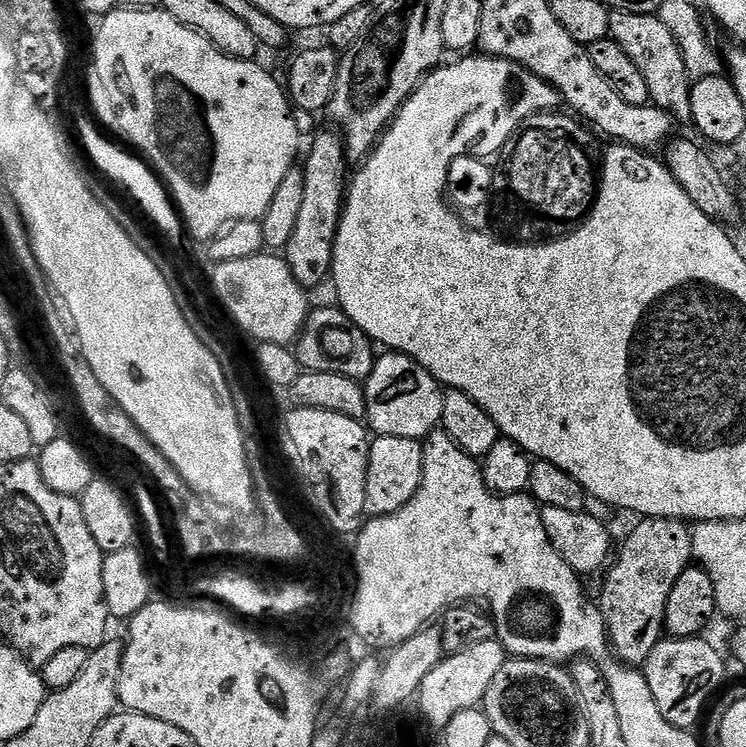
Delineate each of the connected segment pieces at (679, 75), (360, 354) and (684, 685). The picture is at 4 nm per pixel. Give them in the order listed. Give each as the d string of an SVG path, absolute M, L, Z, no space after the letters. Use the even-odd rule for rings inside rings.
M610 11L610 39L618 42L622 50L626 50L638 70L646 78L646 86L650 90L650 101L655 107L668 112L673 121L691 121L690 94L693 81L688 78L686 62L682 62L682 50L678 50L678 42L674 42L674 34L661 22L656 14L634 14L633 12Z
M339 306L313 307L309 311L308 320L304 323L300 339L294 345L294 351L300 359L301 369L310 372L326 370L329 374L346 374L346 378L354 378L361 382L368 379L370 370L376 365L378 355L373 340Z
M675 638L661 639L659 644L650 650L650 658L642 665L642 671L650 690L654 693L654 702L658 702L658 710L662 710L662 718L670 722L670 726L685 730L695 729L695 724L699 722L700 715L704 712L704 707L708 704L708 699L715 697L721 691L724 680L724 660L716 653L716 648L712 644L707 644L704 638L693 638L691 640L678 640Z

